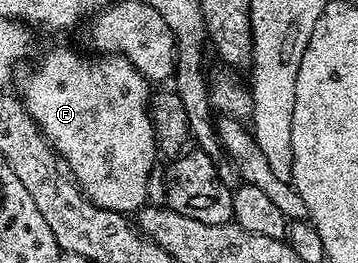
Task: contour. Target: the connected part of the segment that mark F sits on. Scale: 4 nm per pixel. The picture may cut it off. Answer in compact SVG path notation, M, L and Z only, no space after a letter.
M66 47L48 52L35 65L34 71L27 73L20 92L22 104L46 136L46 142L58 152L59 159L86 198L109 211L134 213L147 206L148 177L156 169L154 159L158 155L154 122L150 120L152 83L122 55L86 55L77 55Z

